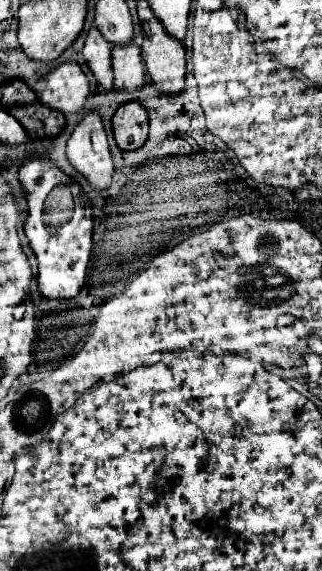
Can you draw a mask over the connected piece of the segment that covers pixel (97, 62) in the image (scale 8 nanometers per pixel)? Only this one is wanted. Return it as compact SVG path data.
M91 29L85 41L83 59L97 77L97 81L105 87L105 91L113 89L113 71L111 71L111 47L103 39L97 29Z

